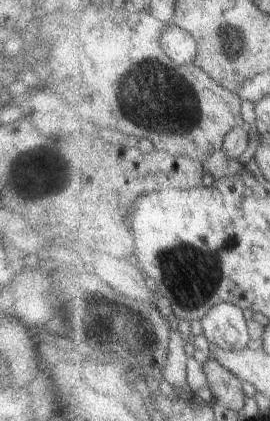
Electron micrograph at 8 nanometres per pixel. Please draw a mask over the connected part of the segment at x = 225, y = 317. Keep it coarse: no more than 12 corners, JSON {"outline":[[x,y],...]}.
{"outline":[[215,305],[200,320],[202,335],[223,351],[249,343],[243,309]]}

